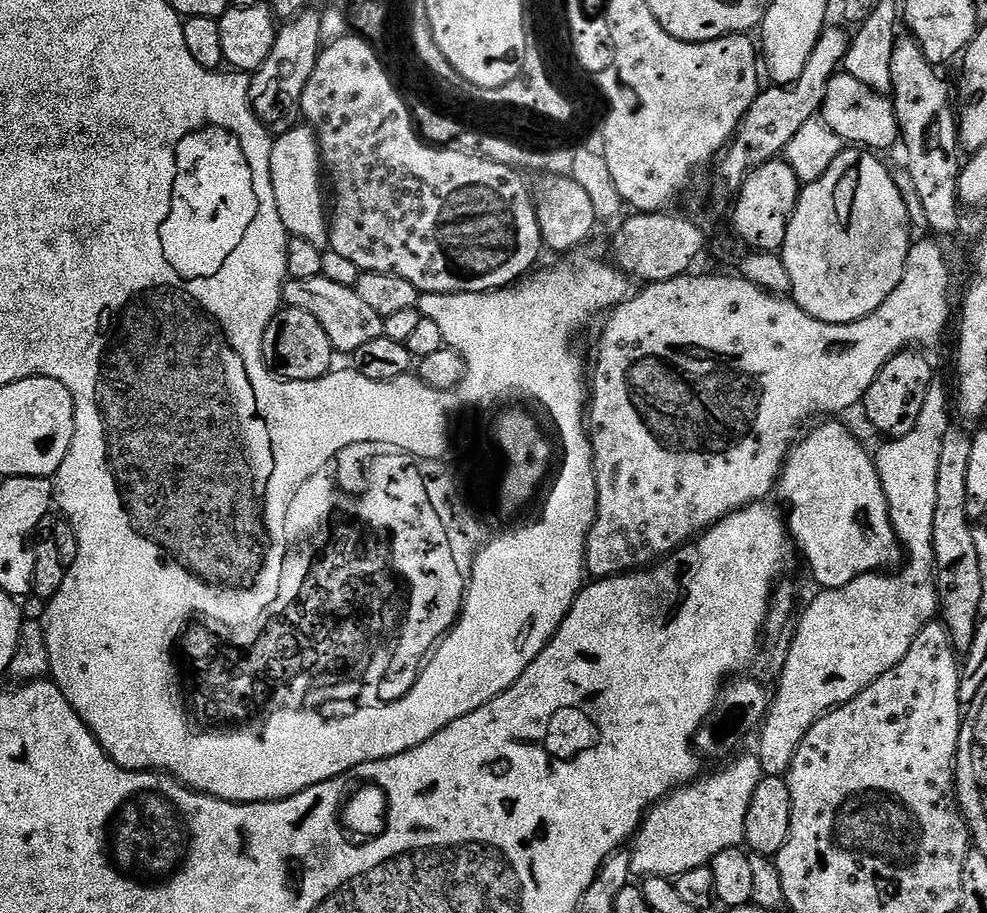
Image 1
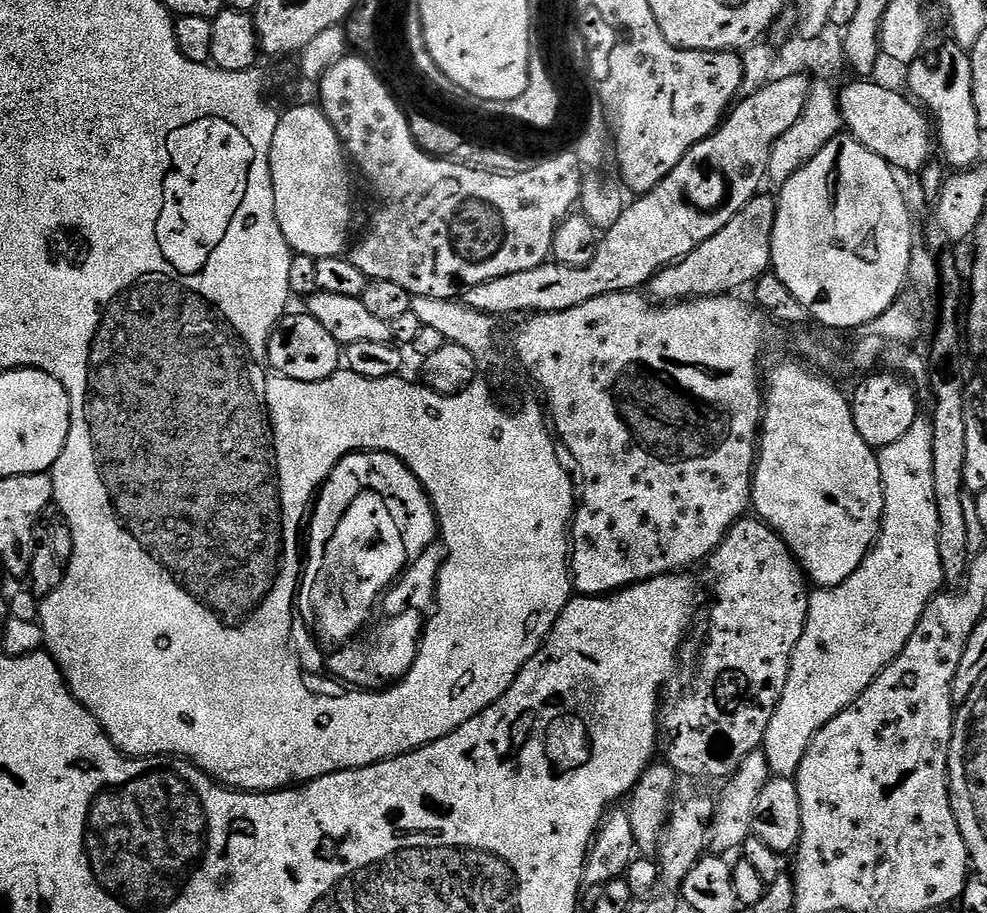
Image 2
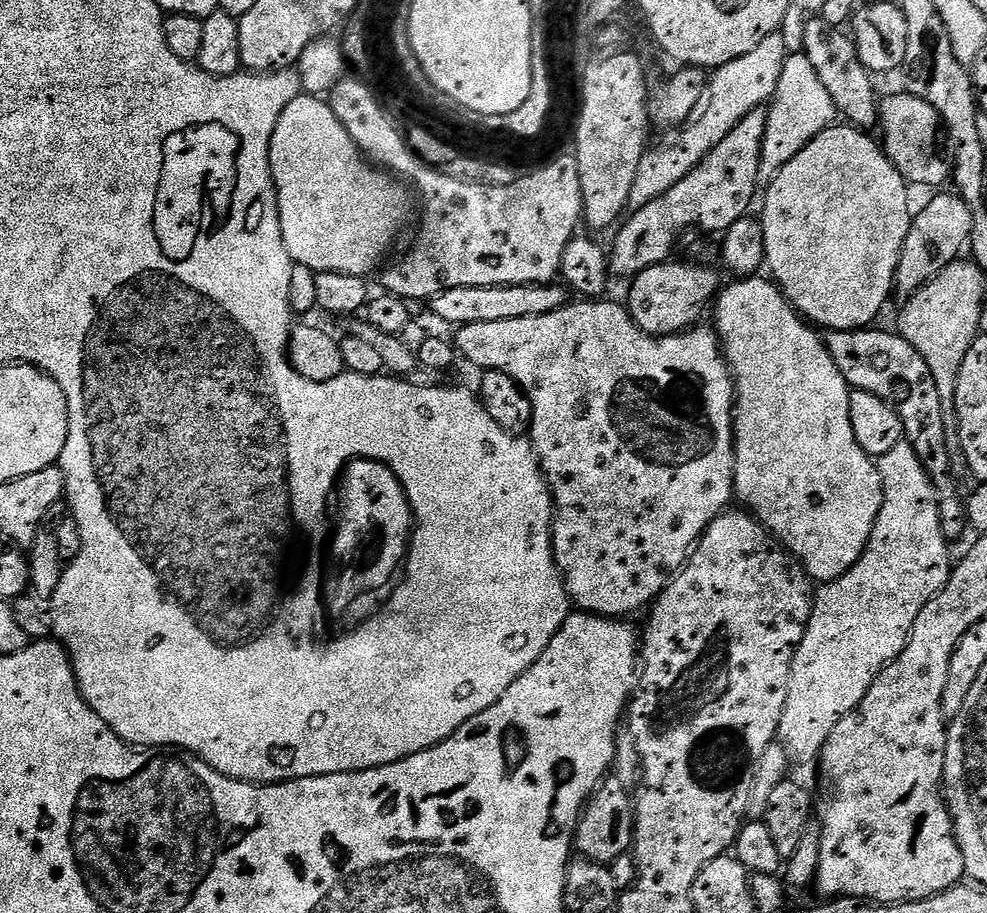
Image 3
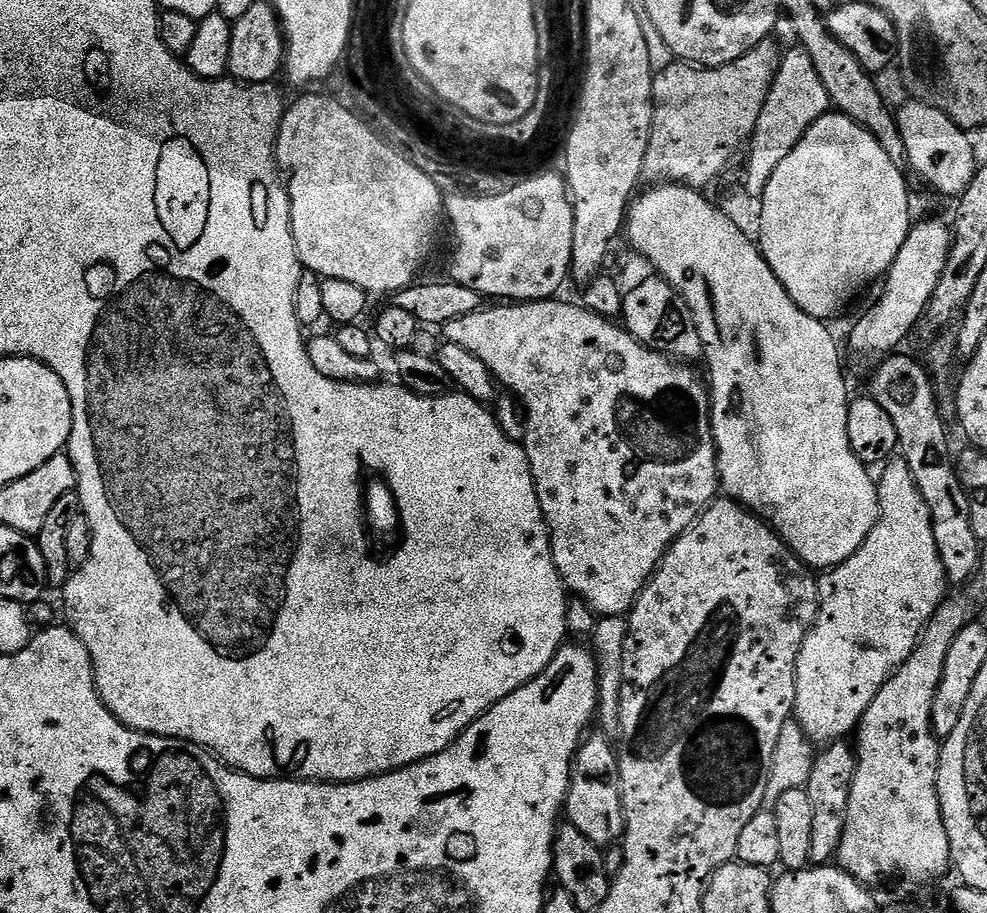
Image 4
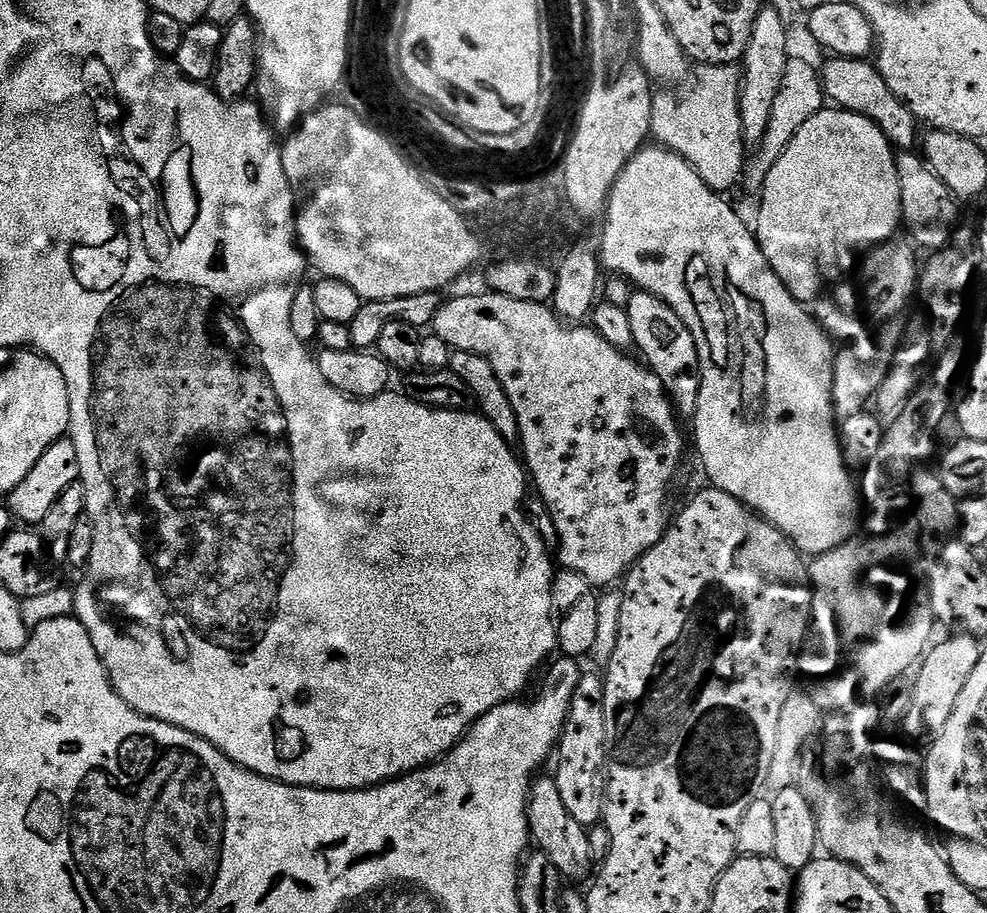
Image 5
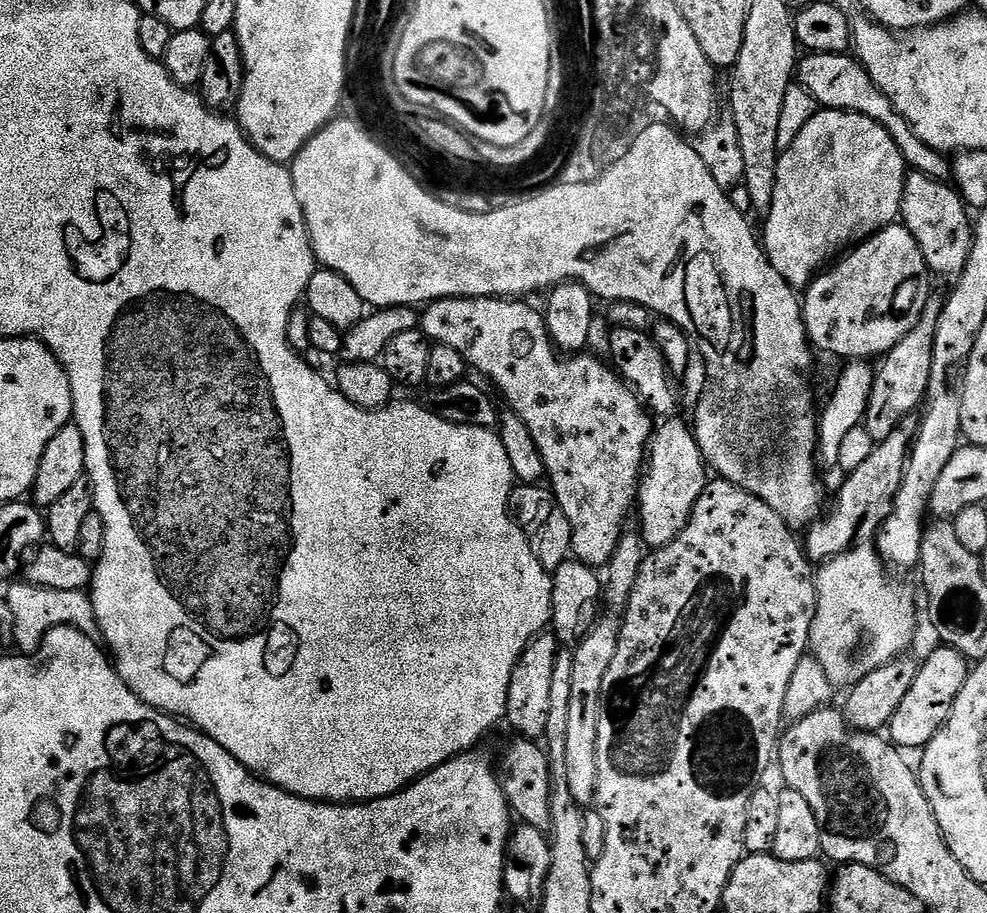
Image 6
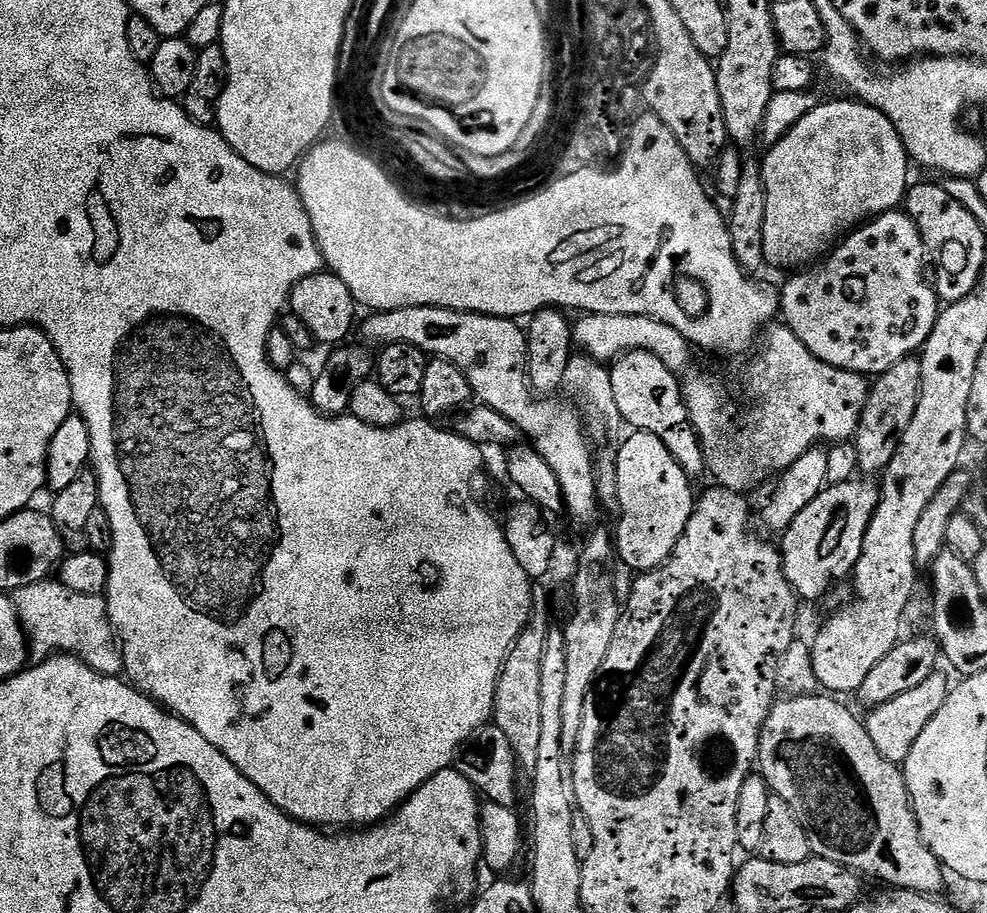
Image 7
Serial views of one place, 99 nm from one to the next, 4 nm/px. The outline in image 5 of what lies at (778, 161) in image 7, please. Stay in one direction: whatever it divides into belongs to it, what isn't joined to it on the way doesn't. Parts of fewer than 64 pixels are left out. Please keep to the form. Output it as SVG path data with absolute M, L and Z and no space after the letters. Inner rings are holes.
M835 106L825 107L820 112L814 114L813 117L810 117L810 119L796 131L794 138L790 142L790 146L786 146L786 150L778 158L778 162L774 162L774 166L770 170L770 174L764 183L764 190L759 200L760 213L756 216L756 224L754 220L754 231L756 240L760 243L762 254L766 254L766 258L770 262L774 274L778 274L778 278L786 286L786 290L790 290L790 294L794 299L801 302L815 301L817 297L837 279L835 276L840 272L840 264L844 268L850 267L852 259L854 259L856 255L859 257L861 254L867 253L873 248L880 247L881 244L889 243L889 241L895 237L892 235L895 234L896 227L898 229L901 227L902 221L900 218L900 191L898 190L896 152L892 147L892 143L884 137L882 130L878 130L878 126L874 122L870 122L864 116L859 116L856 112L846 112L843 108Z

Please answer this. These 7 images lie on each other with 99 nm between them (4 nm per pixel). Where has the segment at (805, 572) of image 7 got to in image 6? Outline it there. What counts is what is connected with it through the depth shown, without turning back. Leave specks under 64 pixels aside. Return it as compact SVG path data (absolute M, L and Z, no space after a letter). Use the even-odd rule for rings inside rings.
M915 415L906 419L890 434L890 438L879 441L873 447L870 458L858 466L858 470L847 473L843 477L844 485L832 504L832 513L821 515L812 521L806 529L808 537L802 540L802 548L809 561L823 562L833 560L855 548L858 542L868 542L879 533L884 519L892 513L898 490L902 486L904 471L908 465L908 457L913 440L916 438L918 420Z

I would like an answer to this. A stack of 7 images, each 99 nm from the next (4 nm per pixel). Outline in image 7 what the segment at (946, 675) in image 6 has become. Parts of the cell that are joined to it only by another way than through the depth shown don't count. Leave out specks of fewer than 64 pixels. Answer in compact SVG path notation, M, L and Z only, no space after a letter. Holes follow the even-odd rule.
M937 670L934 674L930 674L930 678L926 678L926 682L914 686L914 690L906 690L906 694L898 694L898 698L871 709L867 713L866 723L870 739L874 742L874 746L878 746L878 754L882 754L882 758L890 762L903 765L910 750L914 750L914 742L918 742L922 730L930 726L930 718L934 718L934 714L942 710L949 694L948 680L943 676L943 671Z

